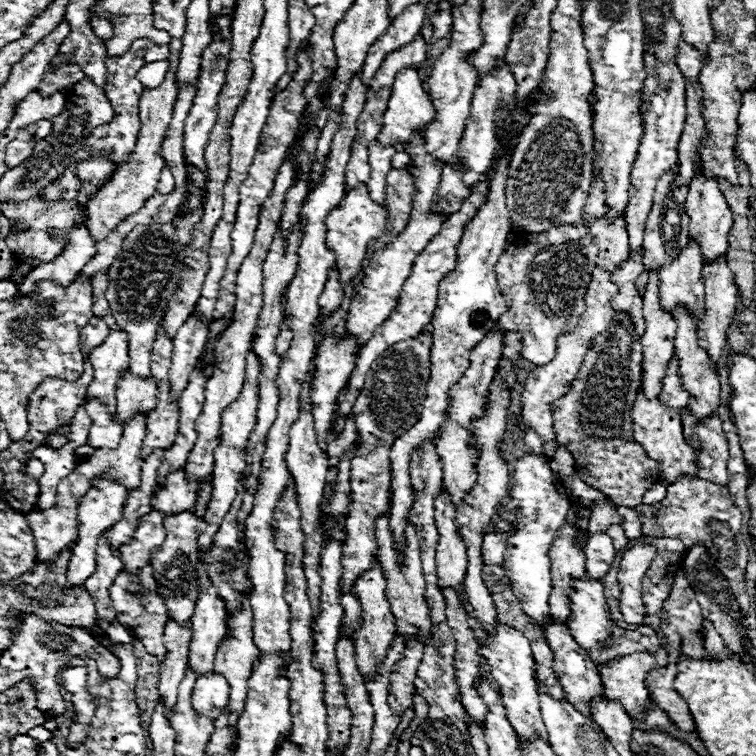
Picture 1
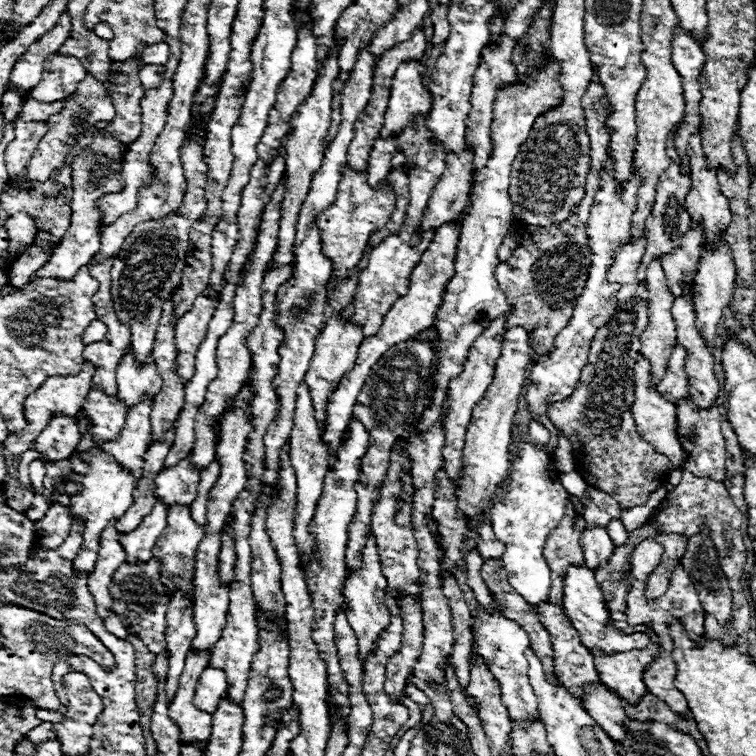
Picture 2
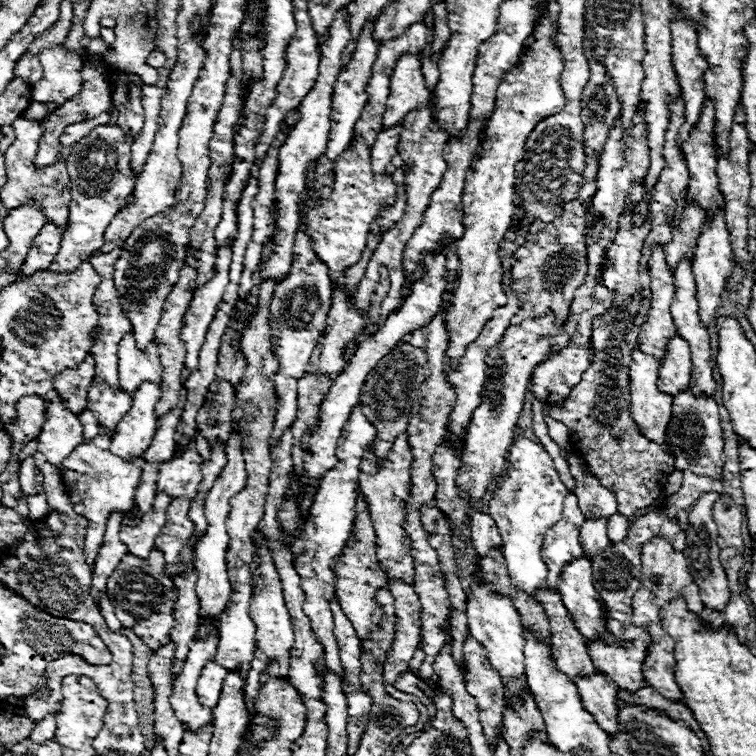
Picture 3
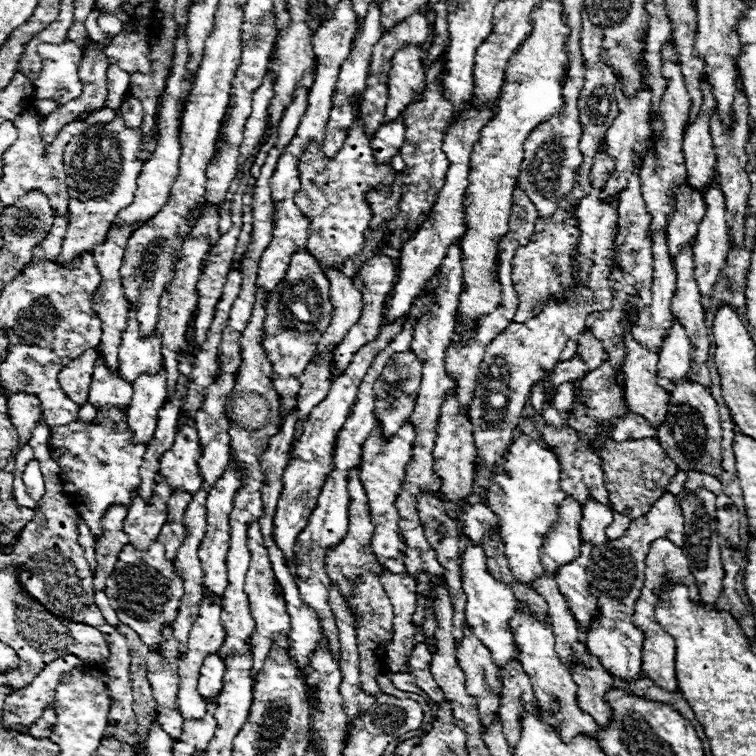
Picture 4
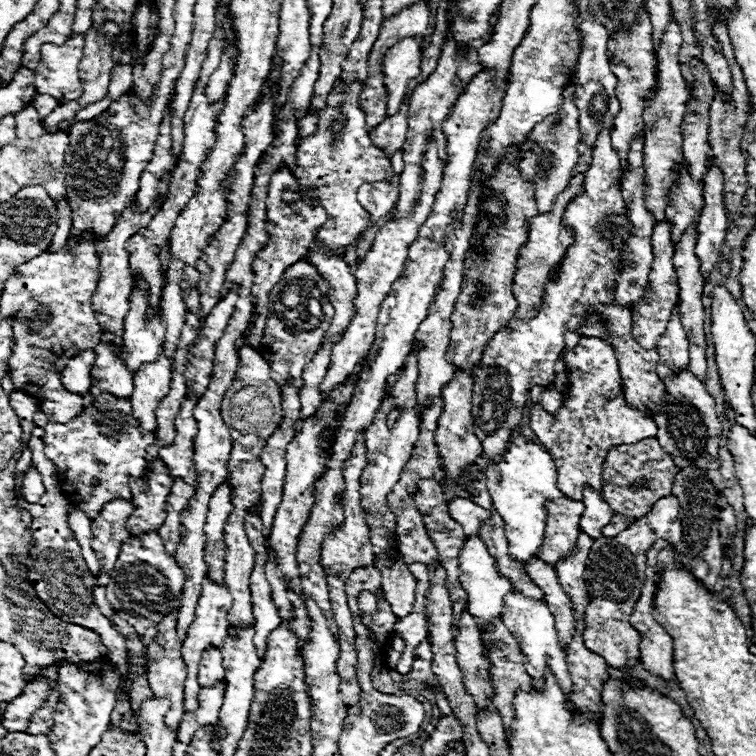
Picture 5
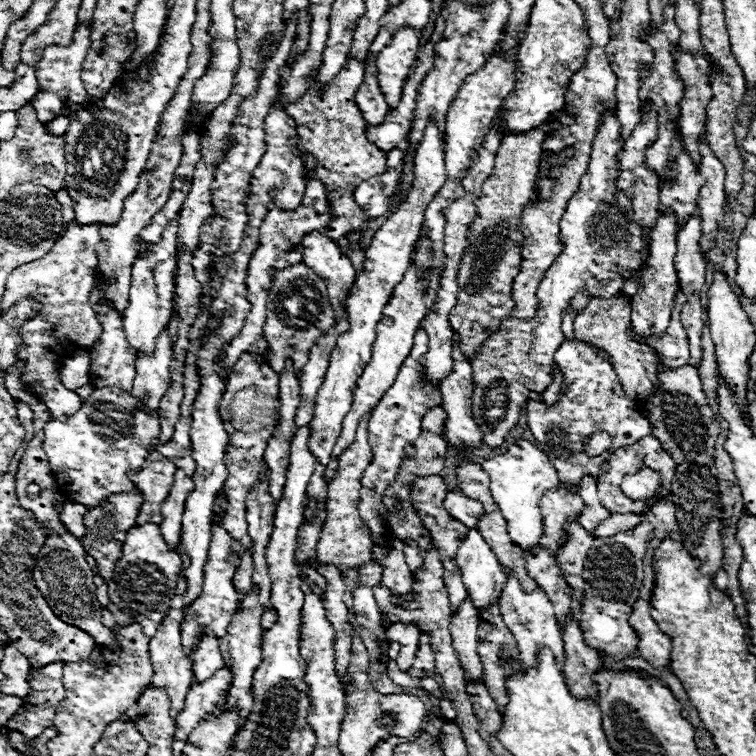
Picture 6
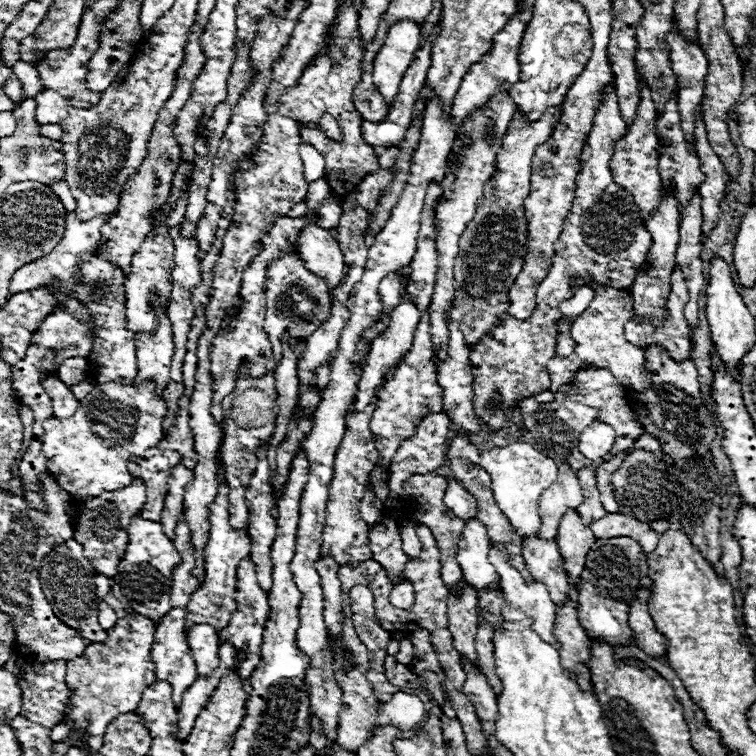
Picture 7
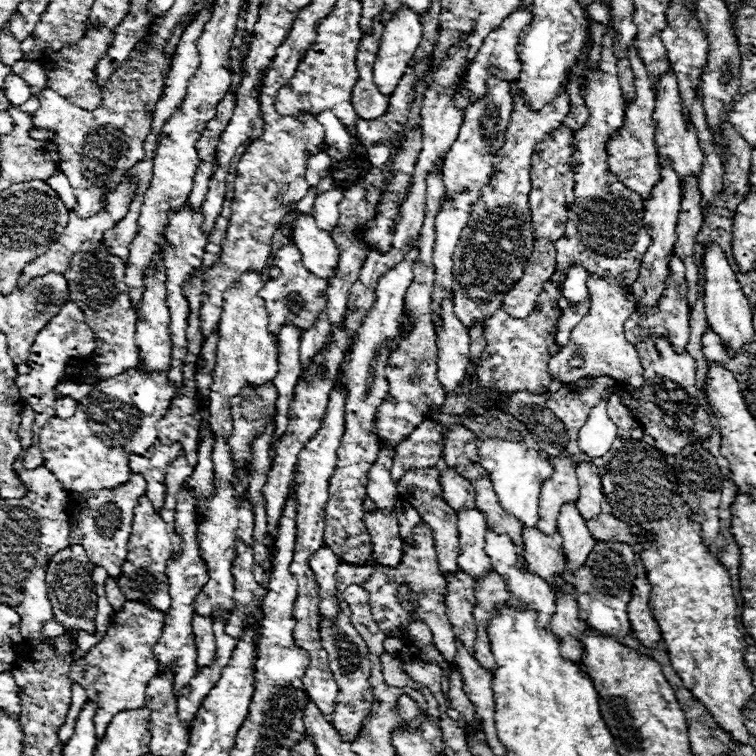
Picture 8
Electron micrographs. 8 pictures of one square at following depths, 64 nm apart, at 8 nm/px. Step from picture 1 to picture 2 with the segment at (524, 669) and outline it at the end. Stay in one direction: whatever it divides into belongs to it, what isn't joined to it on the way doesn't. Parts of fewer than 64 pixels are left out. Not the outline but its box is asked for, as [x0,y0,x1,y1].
[472,602,538,722]

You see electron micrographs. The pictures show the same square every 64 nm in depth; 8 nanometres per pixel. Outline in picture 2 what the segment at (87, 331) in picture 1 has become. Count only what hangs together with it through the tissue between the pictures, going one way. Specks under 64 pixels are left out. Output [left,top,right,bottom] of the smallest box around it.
[84,320,106,344]

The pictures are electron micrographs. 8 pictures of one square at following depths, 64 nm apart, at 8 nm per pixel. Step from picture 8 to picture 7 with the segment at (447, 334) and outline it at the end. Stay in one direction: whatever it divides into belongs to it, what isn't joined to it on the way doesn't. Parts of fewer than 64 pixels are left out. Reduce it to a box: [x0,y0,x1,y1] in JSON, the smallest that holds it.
[438,318,480,434]

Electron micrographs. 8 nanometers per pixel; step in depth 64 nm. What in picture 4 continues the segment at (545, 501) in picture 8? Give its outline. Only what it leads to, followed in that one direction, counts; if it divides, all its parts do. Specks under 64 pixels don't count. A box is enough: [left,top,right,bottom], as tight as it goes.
[540,498,582,574]

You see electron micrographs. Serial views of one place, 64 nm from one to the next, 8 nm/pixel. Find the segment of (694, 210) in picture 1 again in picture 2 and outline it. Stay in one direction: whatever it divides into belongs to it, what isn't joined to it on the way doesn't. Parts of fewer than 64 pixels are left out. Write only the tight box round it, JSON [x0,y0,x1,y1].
[686,132,730,242]

